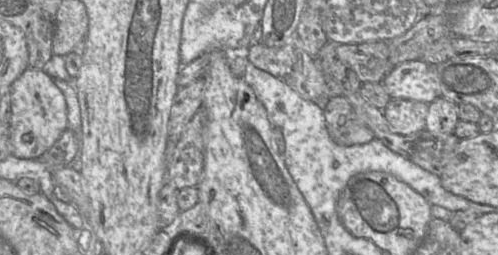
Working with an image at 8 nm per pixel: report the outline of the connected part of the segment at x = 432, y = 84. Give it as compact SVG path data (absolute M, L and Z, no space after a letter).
M422 60L400 63L381 84L391 98L422 101L430 104L440 95L440 85L433 65Z

